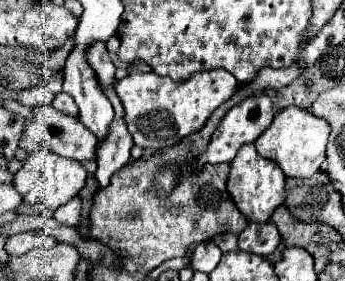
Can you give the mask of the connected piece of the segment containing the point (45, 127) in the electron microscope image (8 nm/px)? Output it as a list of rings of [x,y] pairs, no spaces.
[[[38,105],[32,109],[32,115],[24,121],[24,137],[20,141],[20,147],[24,147],[26,151],[38,151],[44,147],[52,153],[76,161],[96,159],[96,137],[76,117],[54,111],[52,105]]]

